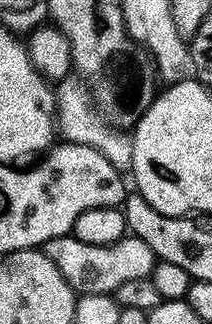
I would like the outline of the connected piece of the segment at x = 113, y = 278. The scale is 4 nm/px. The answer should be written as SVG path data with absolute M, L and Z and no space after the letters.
M67 235L48 239L44 251L78 295L112 295L125 282L131 282L137 277L149 277L156 264L152 247L148 247L144 239L133 235L124 236L116 243L108 243L104 247L95 247L93 243L80 243L80 239Z

